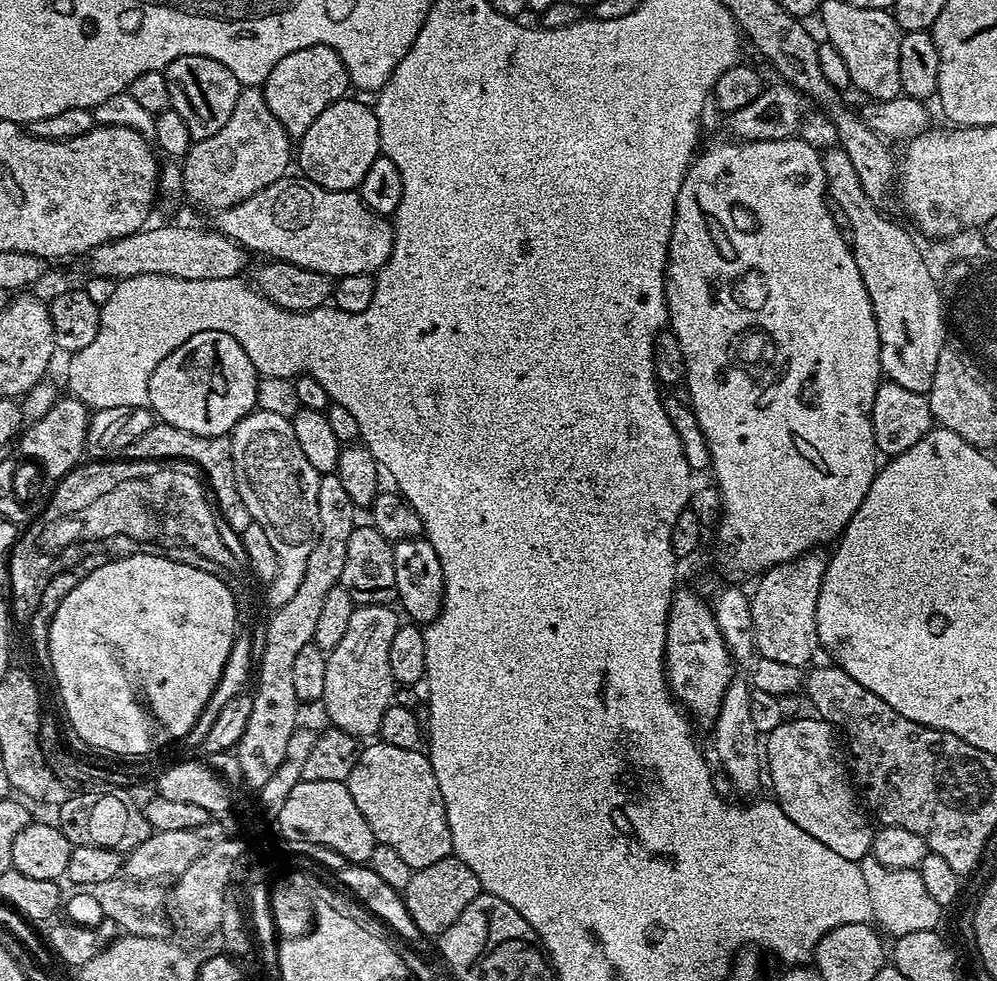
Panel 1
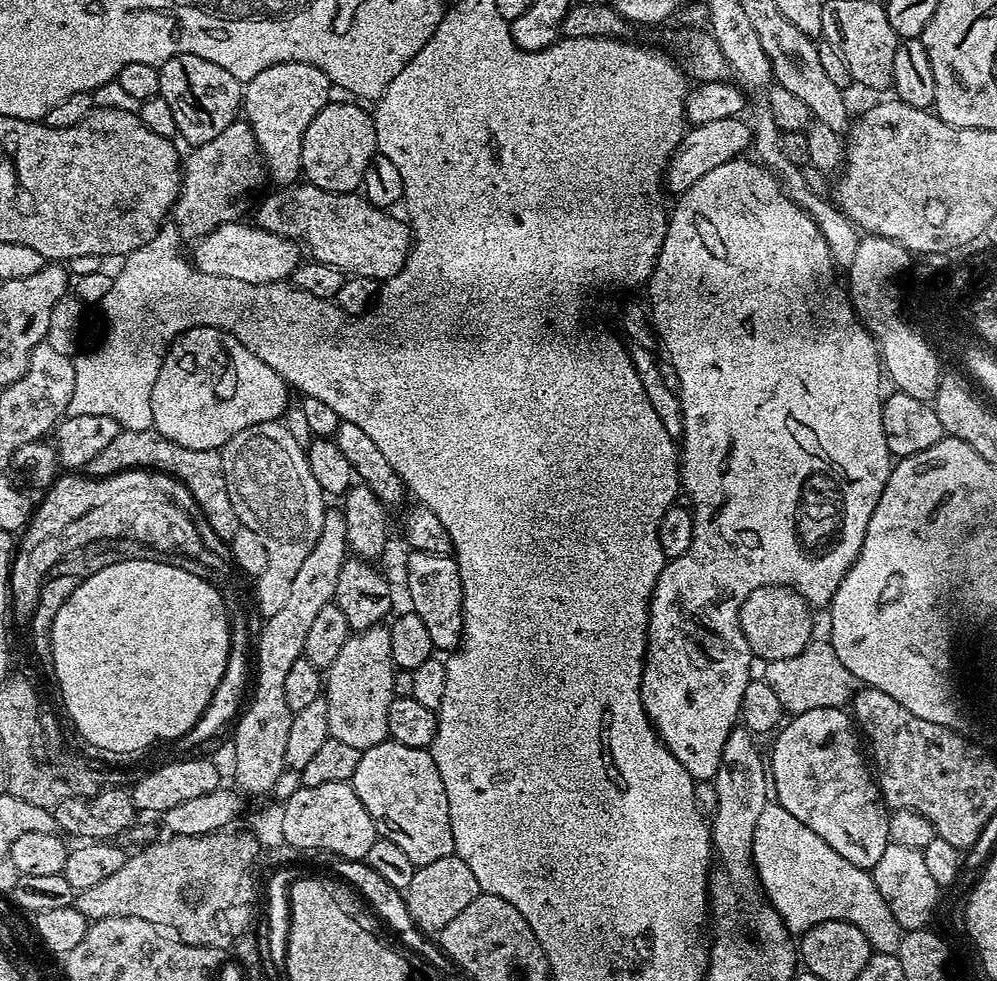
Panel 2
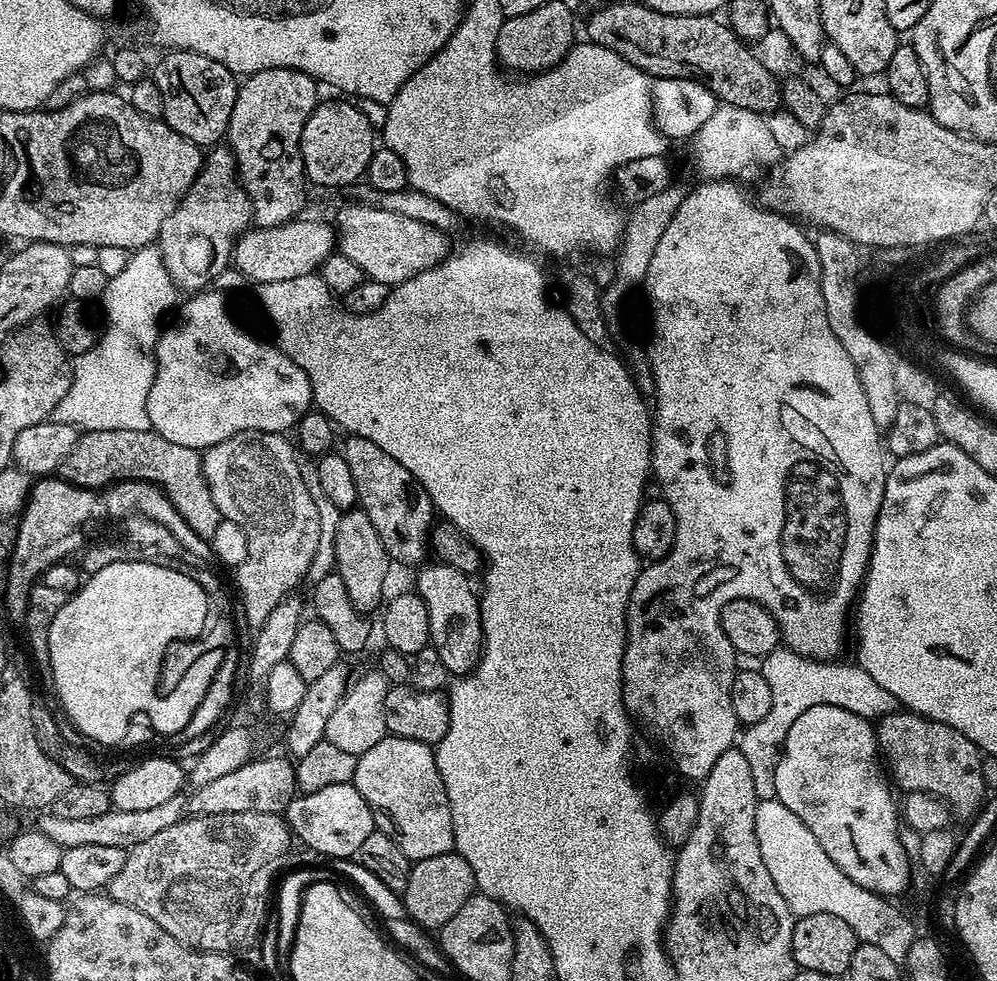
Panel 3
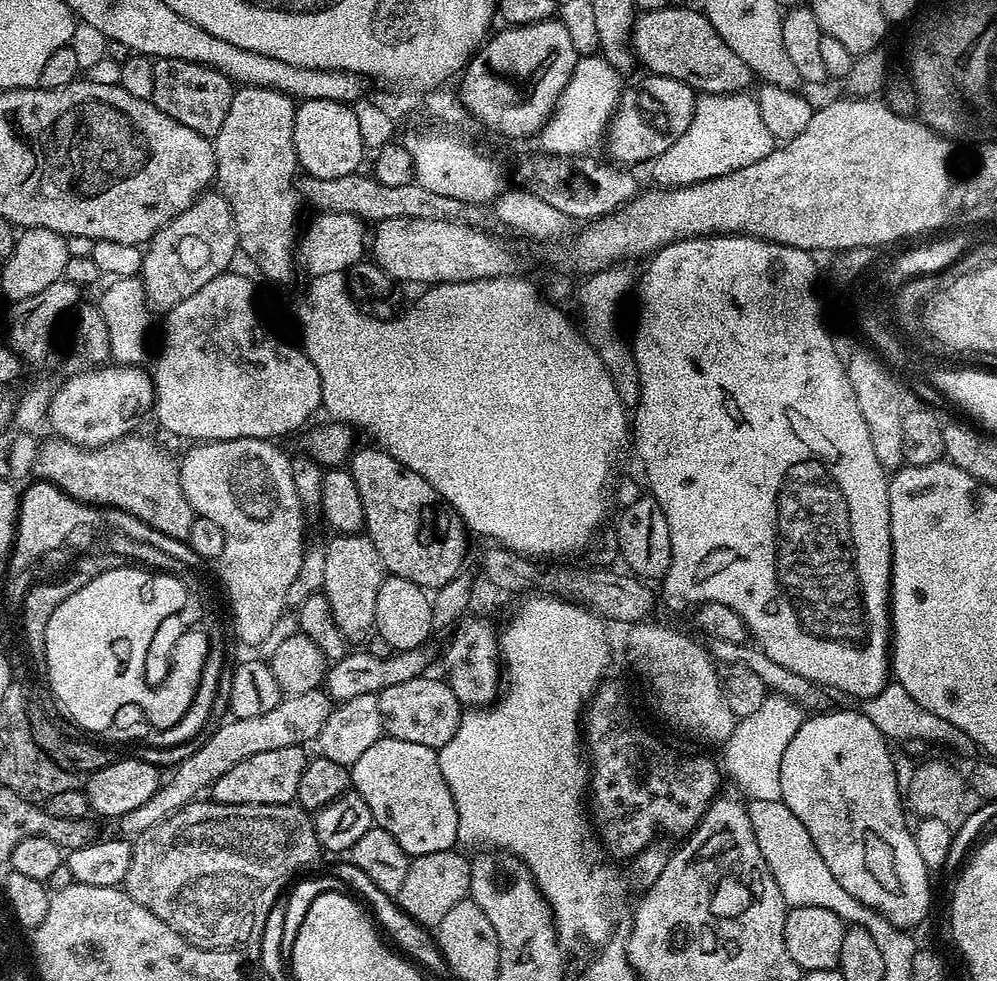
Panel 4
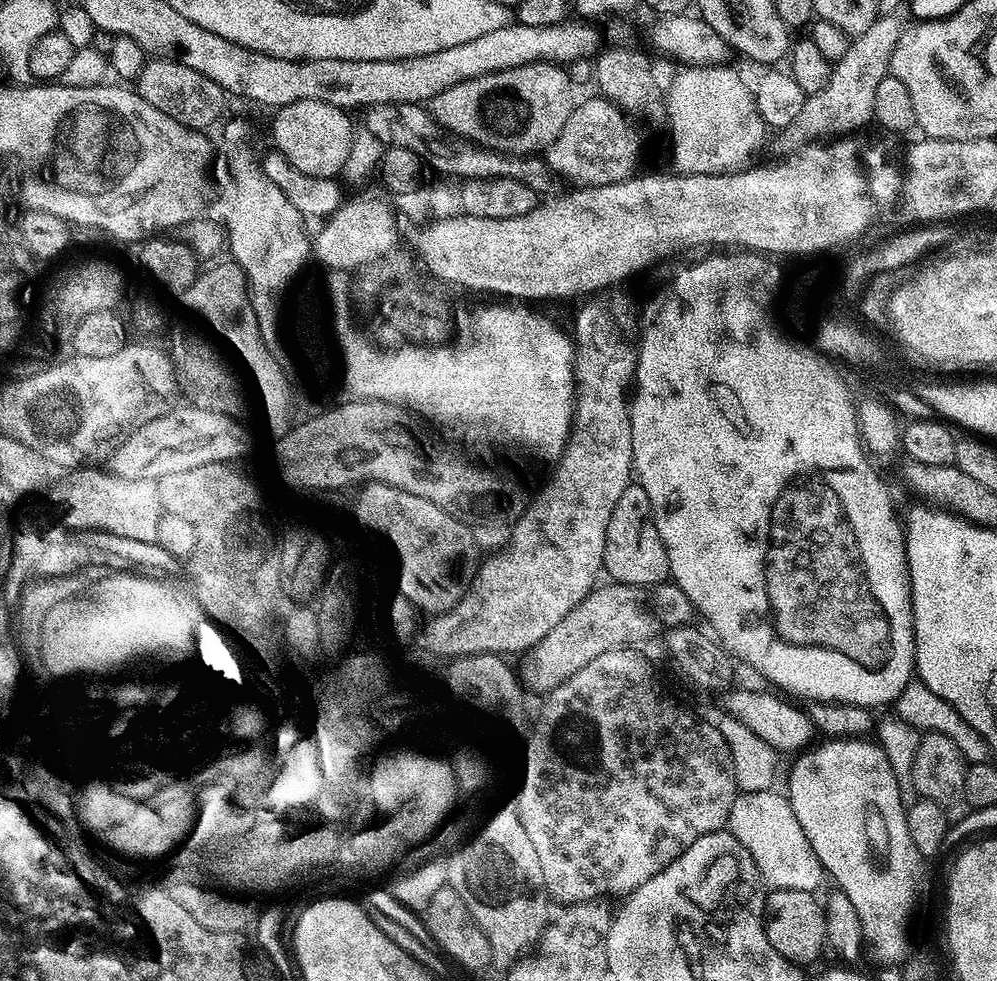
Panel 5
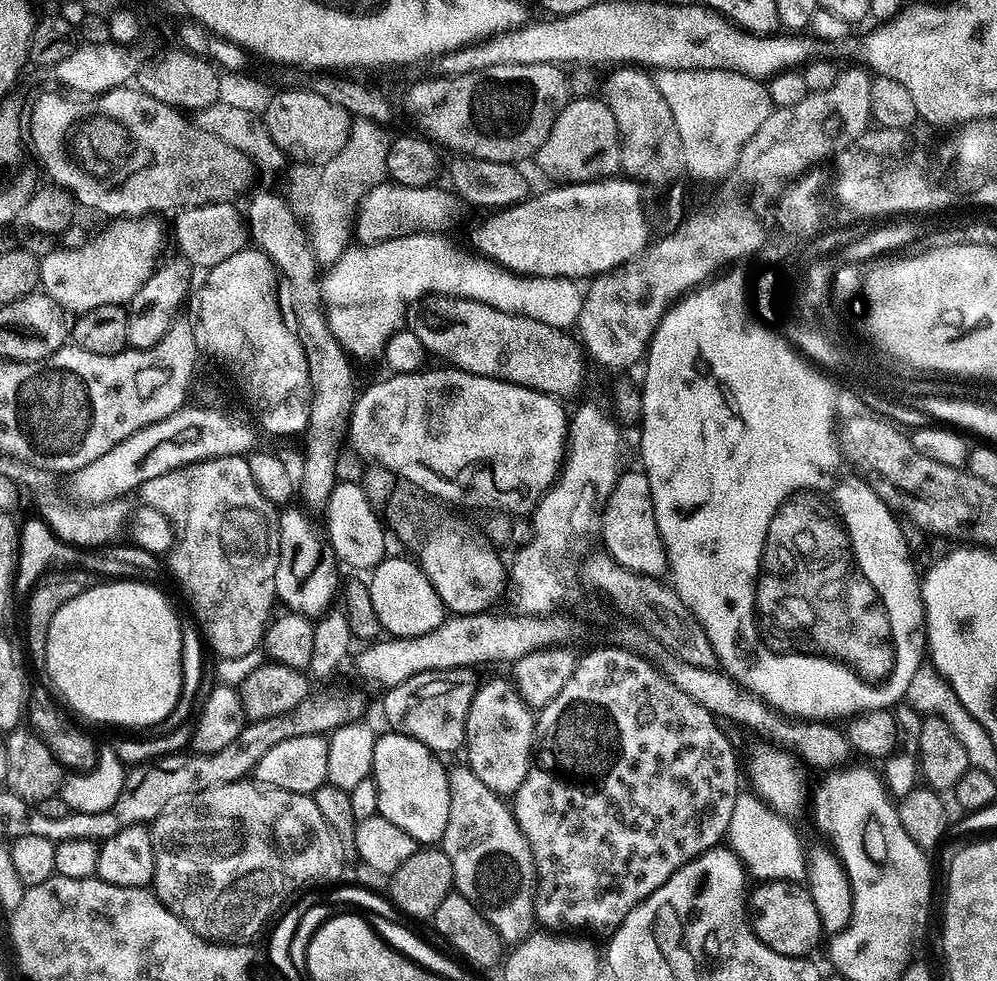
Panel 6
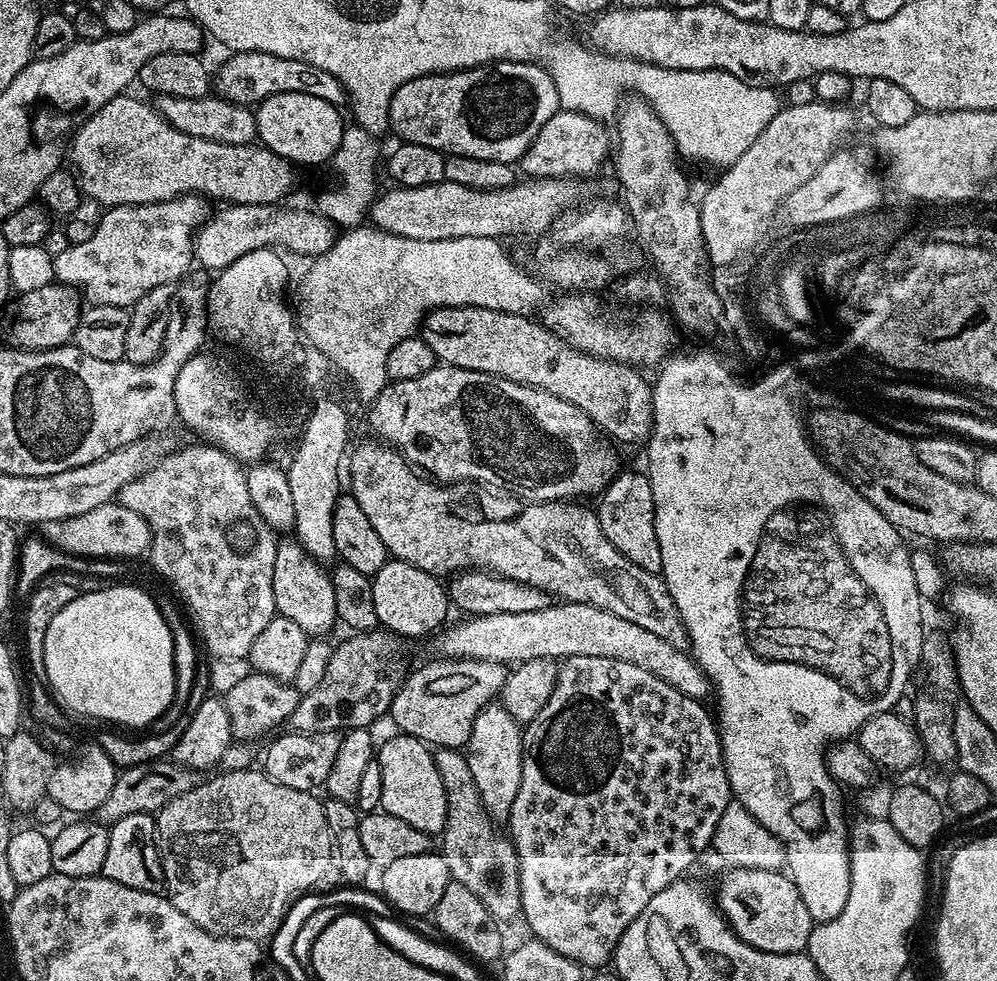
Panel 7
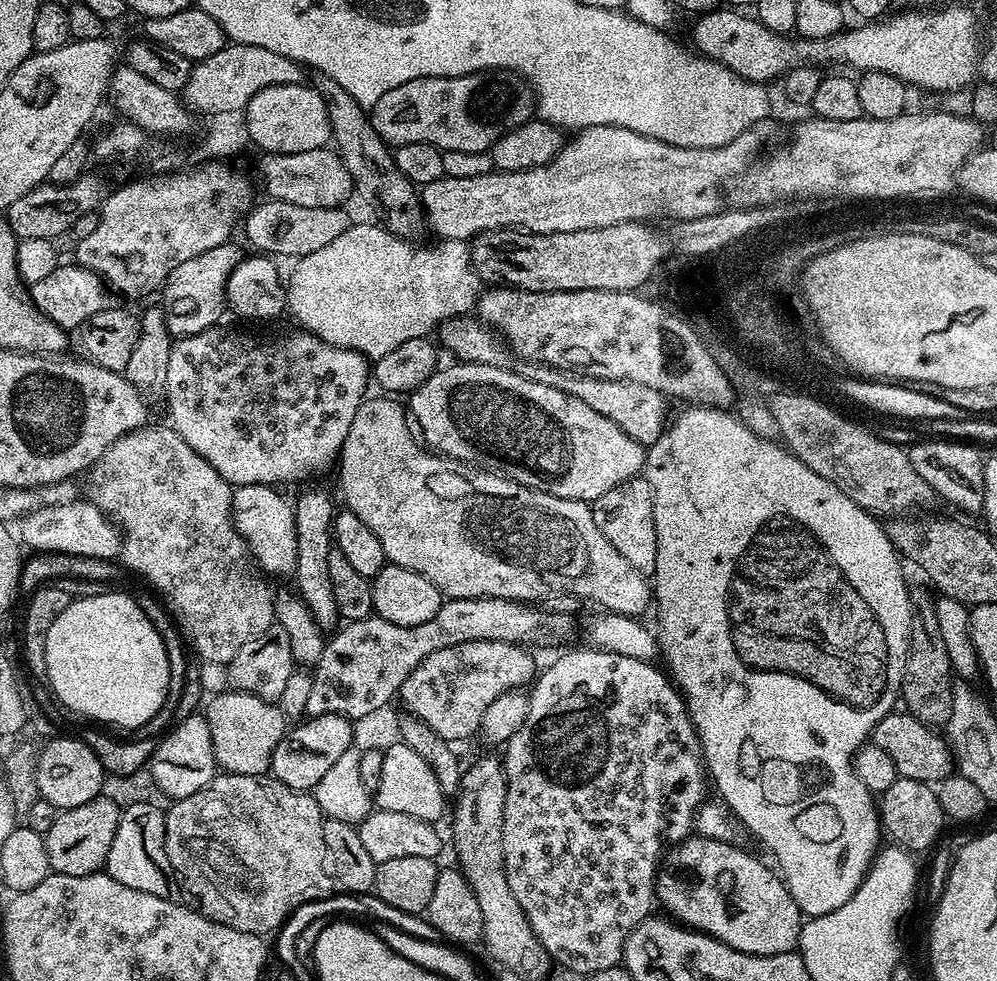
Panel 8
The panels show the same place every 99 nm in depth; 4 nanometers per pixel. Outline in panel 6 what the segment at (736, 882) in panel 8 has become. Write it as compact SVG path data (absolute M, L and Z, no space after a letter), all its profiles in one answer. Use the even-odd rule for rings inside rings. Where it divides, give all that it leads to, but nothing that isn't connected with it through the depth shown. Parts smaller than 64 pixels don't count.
M770 880L757 883L750 892L750 908L755 913L751 917L751 922L753 930L756 931L756 937L766 946L770 946L770 950L774 950L783 956L807 957L819 946L820 936L822 937L824 927L820 921L818 906L814 906L812 896L808 893L808 889L803 883L791 880Z

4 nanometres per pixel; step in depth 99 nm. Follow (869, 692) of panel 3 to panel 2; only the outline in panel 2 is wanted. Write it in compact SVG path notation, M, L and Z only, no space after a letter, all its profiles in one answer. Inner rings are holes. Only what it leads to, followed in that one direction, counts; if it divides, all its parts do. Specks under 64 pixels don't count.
M824 638L813 639L800 654L794 658L778 658L767 661L763 665L762 678L778 694L778 702L782 702L785 713L795 714L814 710L815 708L844 708L858 691L858 682L838 662L831 643Z

